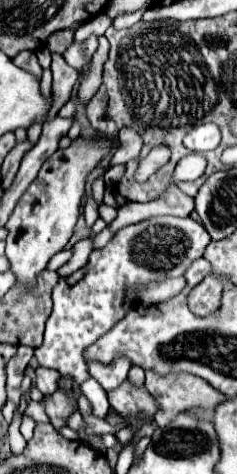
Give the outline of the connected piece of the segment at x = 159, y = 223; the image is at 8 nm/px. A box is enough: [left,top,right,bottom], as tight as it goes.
[35,216,211,382]

